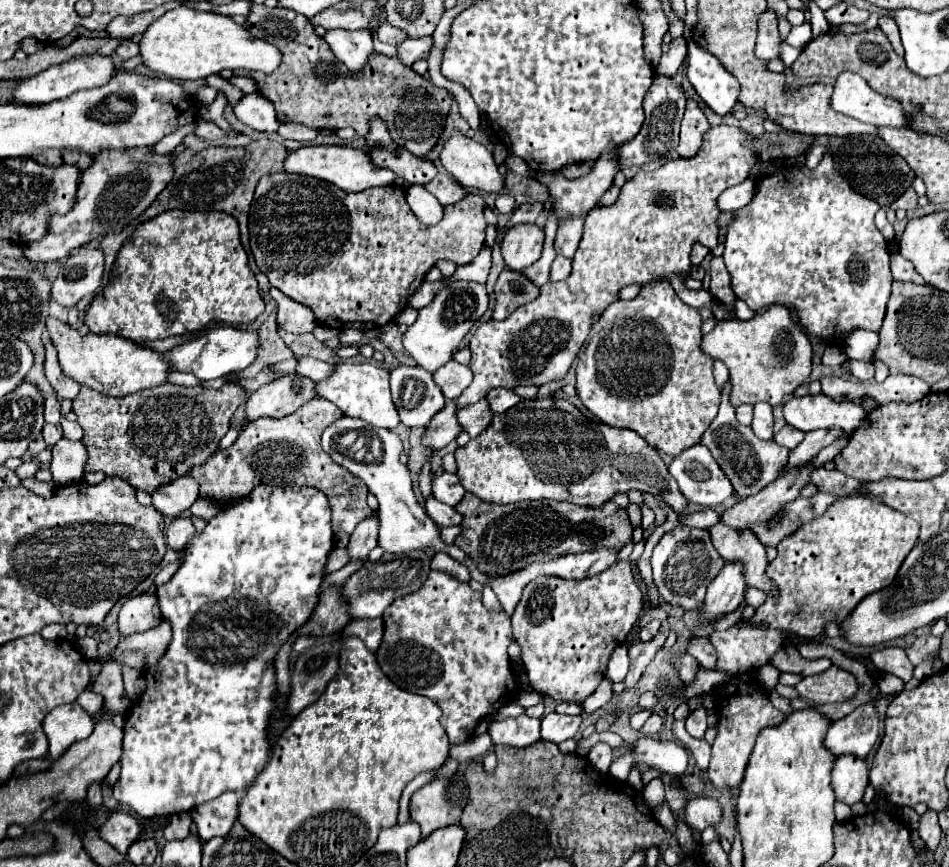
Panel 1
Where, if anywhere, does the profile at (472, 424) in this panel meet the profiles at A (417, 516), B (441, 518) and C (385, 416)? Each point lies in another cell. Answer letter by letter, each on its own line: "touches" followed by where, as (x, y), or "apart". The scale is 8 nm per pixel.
A: apart
B: apart
C: apart

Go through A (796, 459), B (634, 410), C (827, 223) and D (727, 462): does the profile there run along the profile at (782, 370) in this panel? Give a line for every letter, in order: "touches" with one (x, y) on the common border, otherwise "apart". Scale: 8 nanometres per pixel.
A: apart
B: touches (703, 350)
C: touches (790, 310)
D: touches (729, 395)

